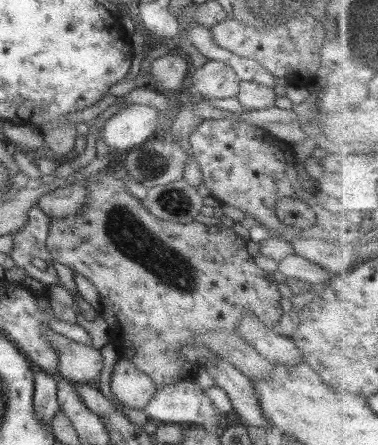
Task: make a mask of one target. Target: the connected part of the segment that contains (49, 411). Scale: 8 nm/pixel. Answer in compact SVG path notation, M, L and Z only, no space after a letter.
M35 368L35 390L34 390L34 407L35 417L39 417L39 421L49 423L53 421L53 417L60 410L58 401L58 384L56 377L44 371Z

